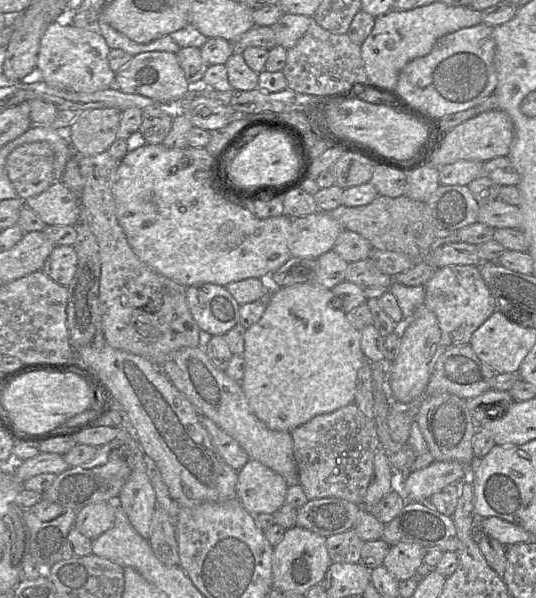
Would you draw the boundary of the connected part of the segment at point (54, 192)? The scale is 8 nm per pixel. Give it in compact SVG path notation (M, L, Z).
M61 180L55 181L39 195L24 201L25 206L33 210L47 226L74 225L80 220L79 195Z

